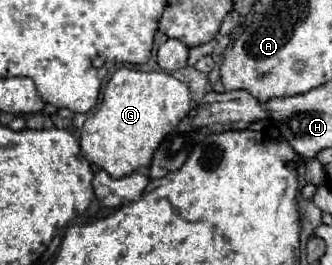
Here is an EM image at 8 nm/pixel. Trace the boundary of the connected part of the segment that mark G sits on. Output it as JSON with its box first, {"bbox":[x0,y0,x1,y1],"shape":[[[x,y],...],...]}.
{"bbox":[81,68,191,178],"shape":[[[119,68],[113,72],[111,80],[107,82],[105,90],[103,90],[103,102],[99,104],[97,112],[93,116],[89,116],[83,124],[83,132],[81,132],[81,156],[85,160],[89,160],[91,164],[107,170],[113,178],[123,178],[129,176],[133,172],[145,170],[151,164],[153,152],[159,148],[161,140],[173,130],[177,128],[177,124],[189,114],[191,110],[191,90],[187,84],[183,84],[181,80],[173,78],[167,72],[139,72],[139,70],[131,70],[131,68]]]}

